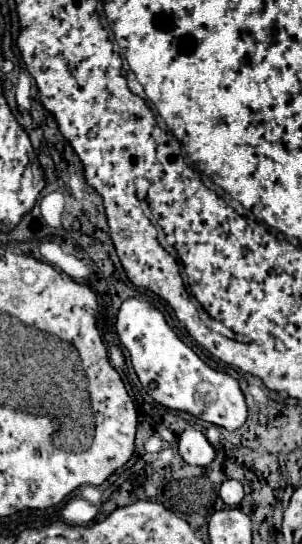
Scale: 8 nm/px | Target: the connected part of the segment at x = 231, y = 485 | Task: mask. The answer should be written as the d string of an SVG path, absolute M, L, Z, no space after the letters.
M225 480L221 484L219 496L227 506L237 506L243 500L243 486L237 480Z

